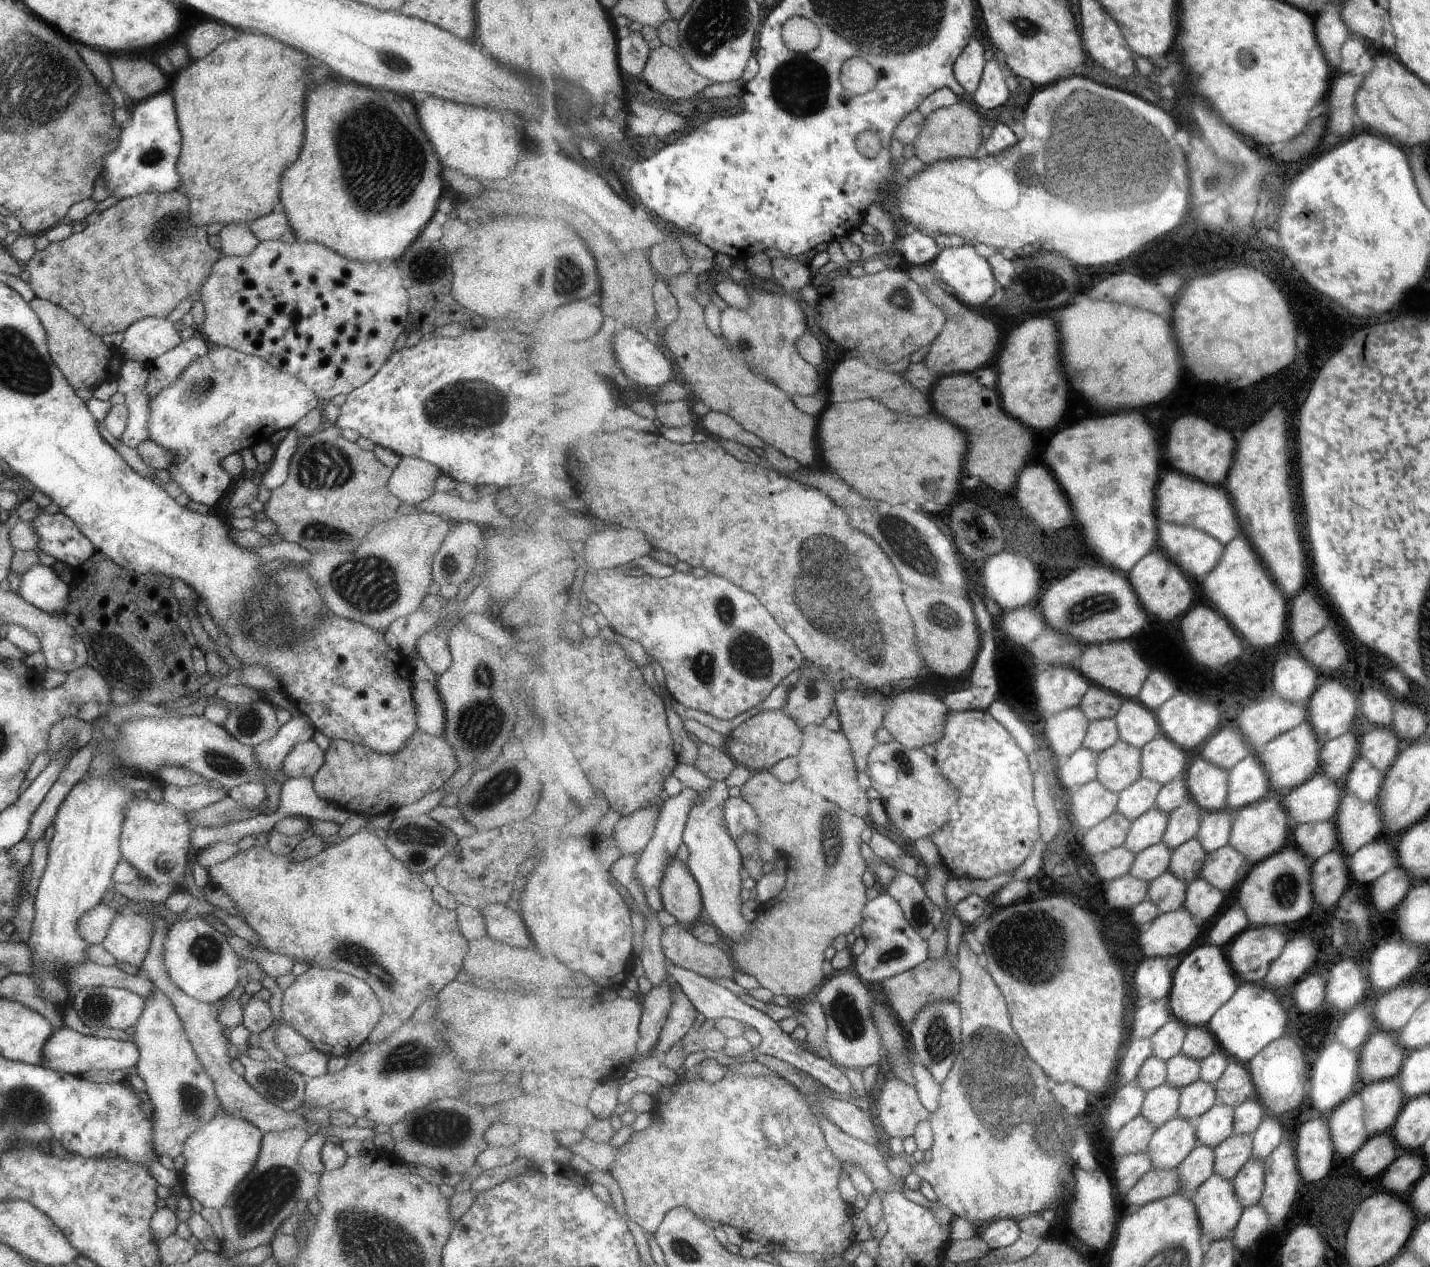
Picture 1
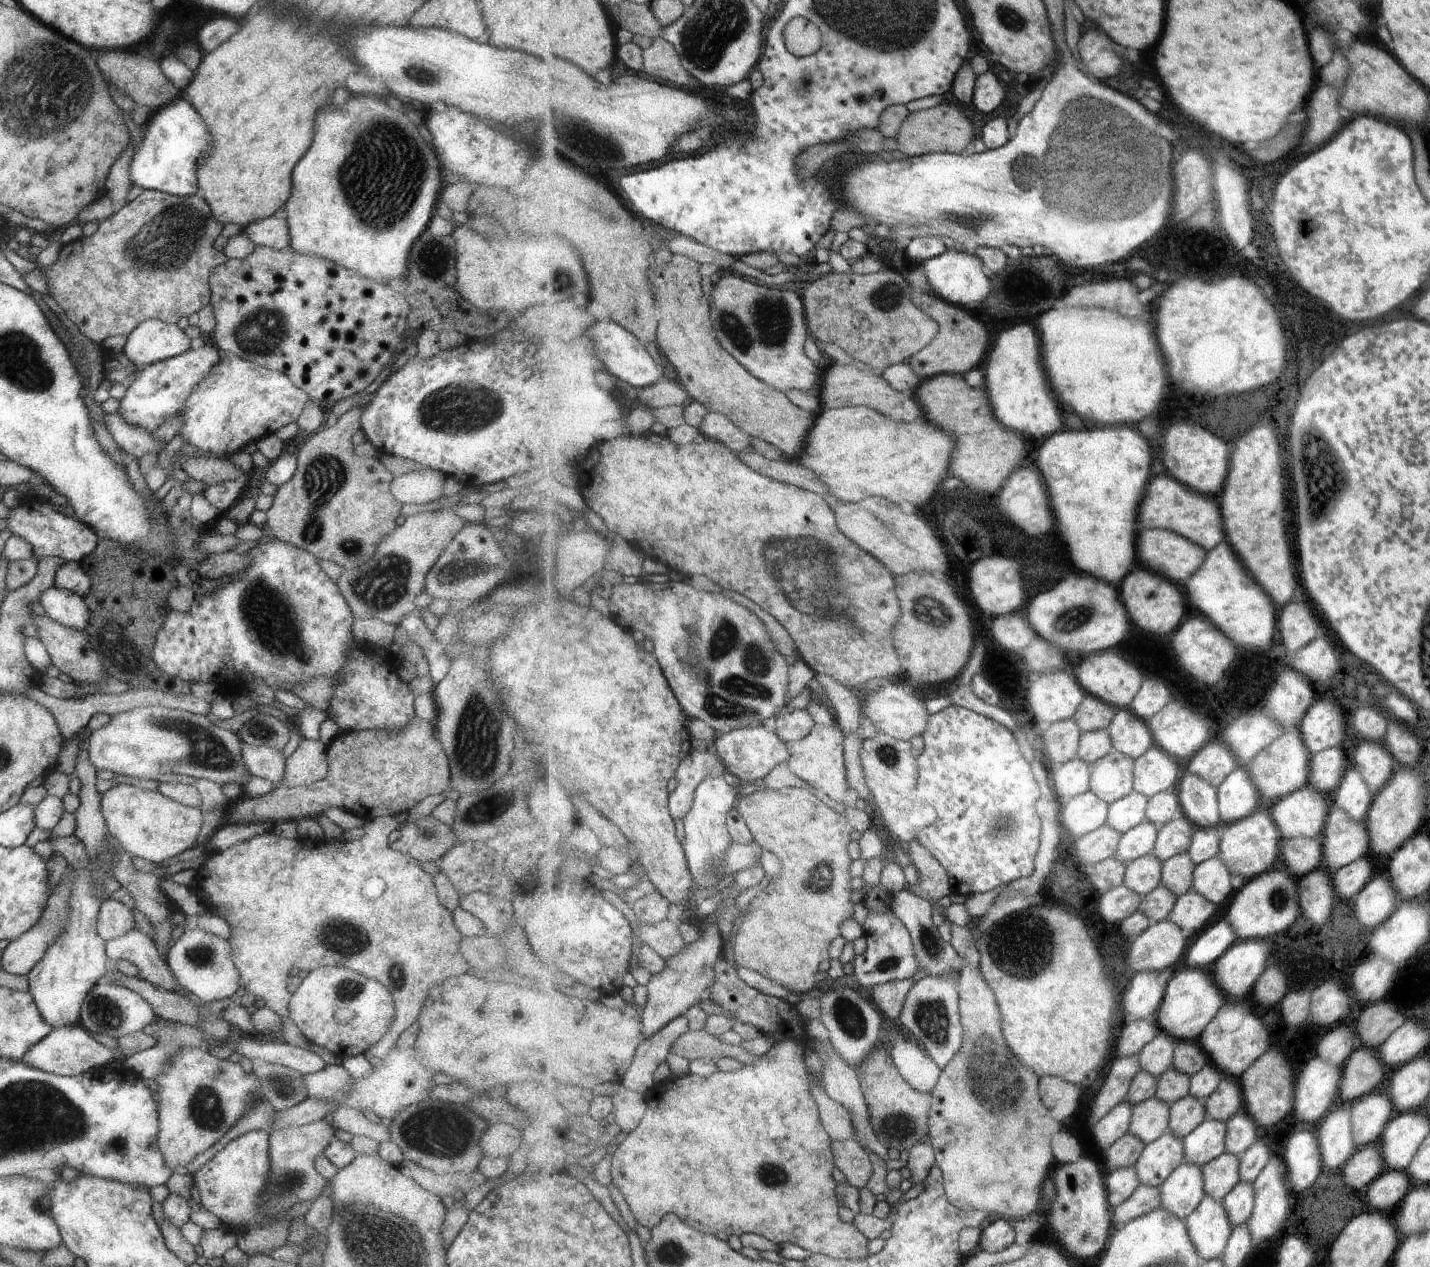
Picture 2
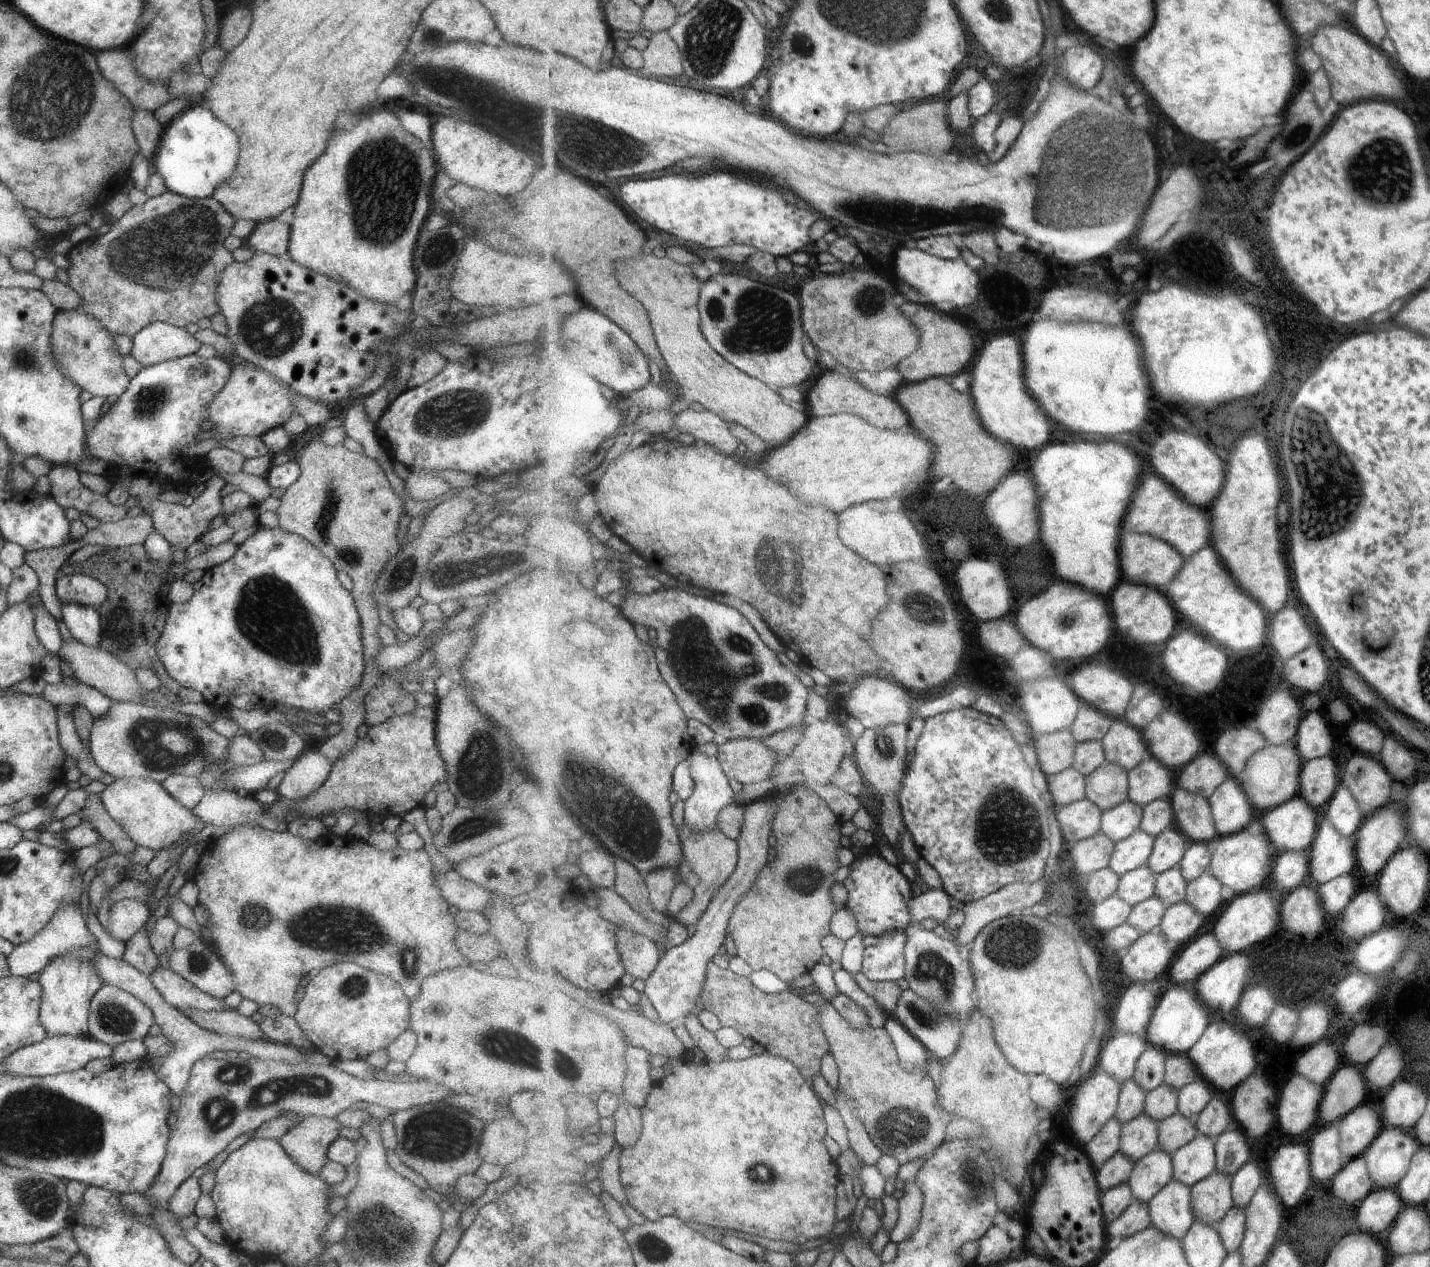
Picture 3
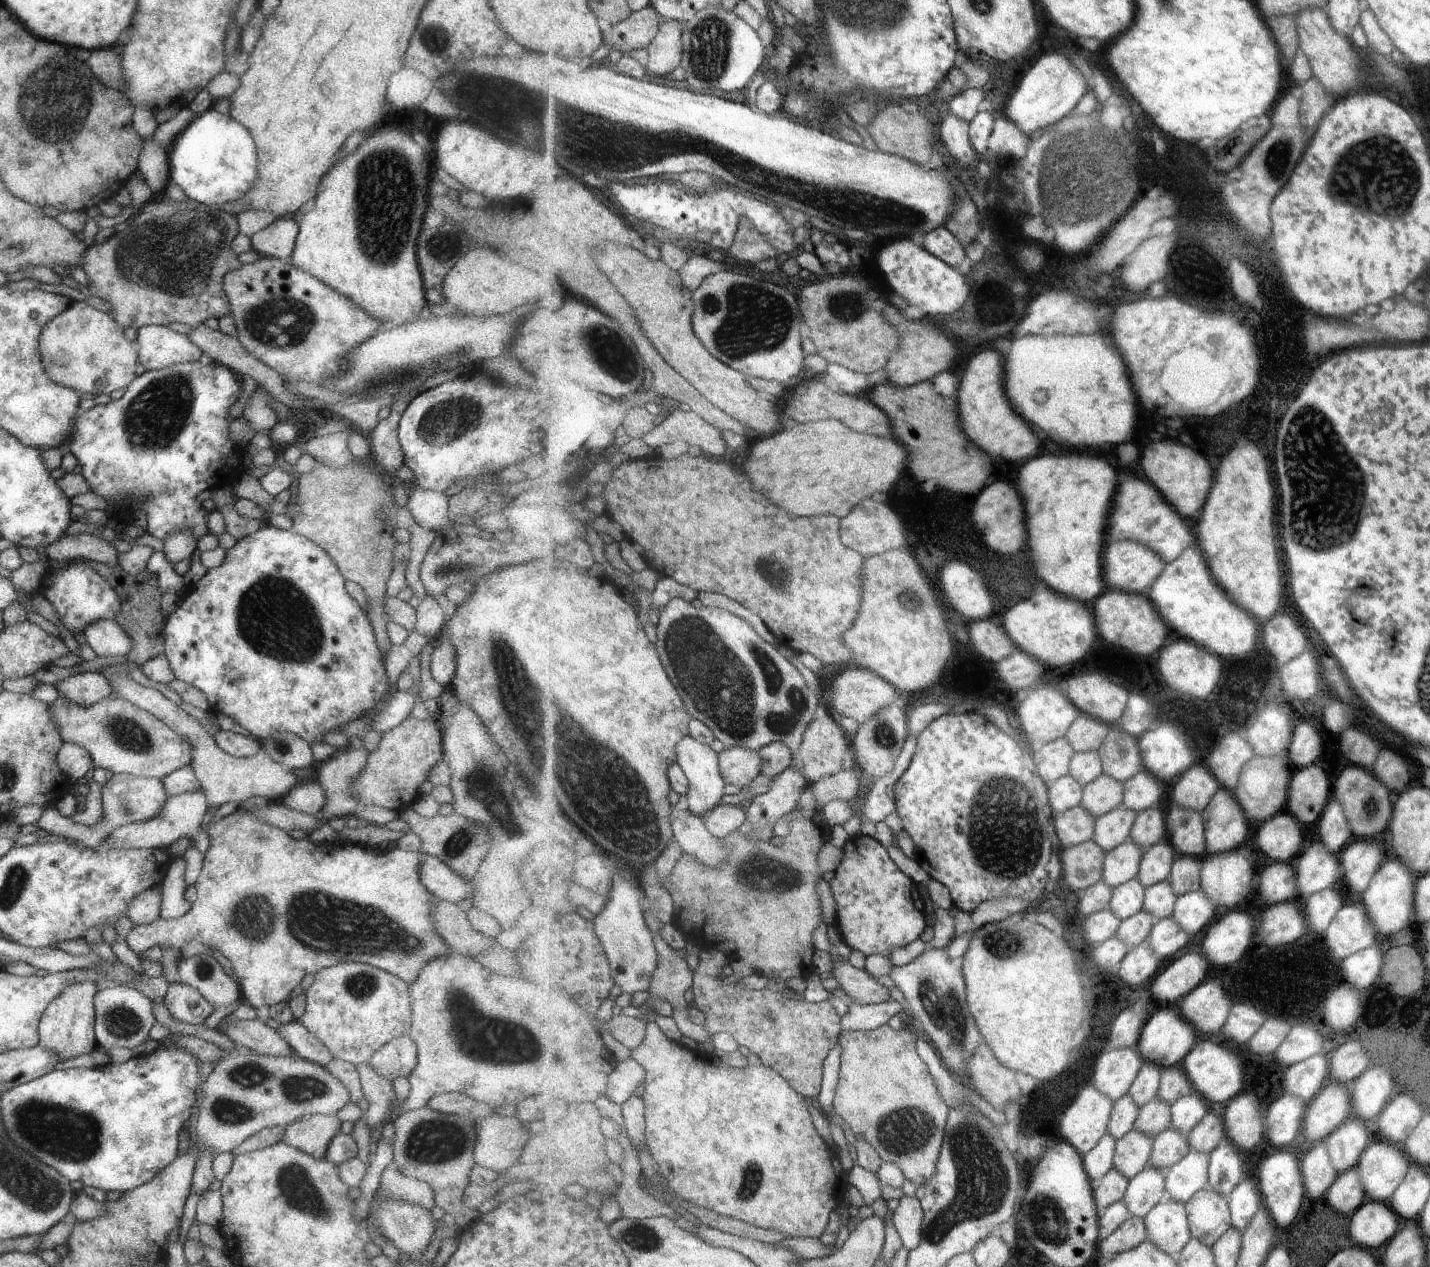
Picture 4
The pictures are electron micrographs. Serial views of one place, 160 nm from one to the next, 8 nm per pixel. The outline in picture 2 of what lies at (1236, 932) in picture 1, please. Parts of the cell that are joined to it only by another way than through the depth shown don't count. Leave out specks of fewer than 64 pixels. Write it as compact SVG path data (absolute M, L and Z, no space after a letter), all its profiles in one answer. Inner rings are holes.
M1220 920L1208 929L1196 935L1195 941L1190 944L1187 954L1187 966L1213 966L1214 962L1223 956L1233 944L1237 942L1233 930L1227 921Z

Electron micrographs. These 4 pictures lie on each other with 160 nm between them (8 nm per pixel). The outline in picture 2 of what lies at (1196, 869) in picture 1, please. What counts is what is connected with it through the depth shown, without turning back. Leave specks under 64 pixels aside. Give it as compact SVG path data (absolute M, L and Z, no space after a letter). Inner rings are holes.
M1189 852L1170 858L1162 868L1162 884L1177 896L1193 890L1196 866Z

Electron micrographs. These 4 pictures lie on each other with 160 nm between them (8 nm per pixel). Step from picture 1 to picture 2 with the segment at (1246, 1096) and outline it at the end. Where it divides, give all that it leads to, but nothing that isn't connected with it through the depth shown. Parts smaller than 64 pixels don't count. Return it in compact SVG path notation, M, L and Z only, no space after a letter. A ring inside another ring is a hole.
M1225 1075L1220 1088L1205 1100L1209 1120L1225 1123L1244 1111L1244 1095L1239 1079Z

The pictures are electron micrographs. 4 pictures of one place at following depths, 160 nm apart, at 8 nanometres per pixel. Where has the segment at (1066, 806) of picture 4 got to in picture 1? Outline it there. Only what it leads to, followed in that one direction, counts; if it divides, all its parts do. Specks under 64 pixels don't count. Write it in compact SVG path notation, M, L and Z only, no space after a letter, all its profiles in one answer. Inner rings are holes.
M1089 749L1078 750L1056 764L1055 777L1069 792L1098 780L1098 754Z

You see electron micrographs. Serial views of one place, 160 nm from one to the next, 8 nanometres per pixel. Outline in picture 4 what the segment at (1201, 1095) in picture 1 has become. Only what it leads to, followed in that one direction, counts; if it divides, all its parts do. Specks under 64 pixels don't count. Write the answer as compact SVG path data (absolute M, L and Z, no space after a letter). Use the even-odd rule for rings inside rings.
M1169 1129L1154 1138L1154 1147L1148 1166L1165 1172L1179 1164L1192 1150L1187 1140L1188 1135Z

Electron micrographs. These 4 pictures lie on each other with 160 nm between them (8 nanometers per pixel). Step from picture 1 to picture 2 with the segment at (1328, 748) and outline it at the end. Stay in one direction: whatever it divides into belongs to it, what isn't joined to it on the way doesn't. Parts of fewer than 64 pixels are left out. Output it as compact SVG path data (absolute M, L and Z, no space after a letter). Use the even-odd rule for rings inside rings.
M1341 746L1333 747L1313 755L1310 760L1309 784L1319 792L1329 794L1335 790L1345 765L1345 754Z

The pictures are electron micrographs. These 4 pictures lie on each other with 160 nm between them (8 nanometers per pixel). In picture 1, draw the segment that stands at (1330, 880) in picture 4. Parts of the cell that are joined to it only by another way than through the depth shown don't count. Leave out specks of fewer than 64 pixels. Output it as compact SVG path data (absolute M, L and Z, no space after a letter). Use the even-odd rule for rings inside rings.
M1342 792L1335 813L1337 848L1349 858L1362 846L1375 841L1381 832L1381 808L1376 800L1363 801L1349 792Z

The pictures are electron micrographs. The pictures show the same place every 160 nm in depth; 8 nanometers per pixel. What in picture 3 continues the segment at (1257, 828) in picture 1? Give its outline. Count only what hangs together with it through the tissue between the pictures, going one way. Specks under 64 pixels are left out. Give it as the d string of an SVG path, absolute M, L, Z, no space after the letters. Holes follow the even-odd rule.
M1247 829L1229 836L1217 836L1209 843L1209 849L1212 852L1209 872L1215 875L1224 886L1231 889L1231 893L1236 896L1261 890L1273 866L1271 856L1275 854L1275 850L1271 843L1269 836L1265 834L1253 836L1251 832L1247 832Z

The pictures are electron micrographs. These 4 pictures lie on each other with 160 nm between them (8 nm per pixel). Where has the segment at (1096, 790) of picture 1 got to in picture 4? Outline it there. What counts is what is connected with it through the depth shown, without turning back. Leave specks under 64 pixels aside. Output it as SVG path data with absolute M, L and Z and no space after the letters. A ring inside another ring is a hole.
M1083 806L1058 813L1056 834L1059 848L1074 847L1094 840L1097 818Z

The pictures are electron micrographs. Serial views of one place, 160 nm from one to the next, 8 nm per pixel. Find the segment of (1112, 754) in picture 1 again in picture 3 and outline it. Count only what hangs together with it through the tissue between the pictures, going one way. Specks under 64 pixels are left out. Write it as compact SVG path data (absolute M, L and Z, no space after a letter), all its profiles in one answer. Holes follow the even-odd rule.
M1107 762L1087 777L1086 798L1109 811L1130 798L1130 777L1121 765Z

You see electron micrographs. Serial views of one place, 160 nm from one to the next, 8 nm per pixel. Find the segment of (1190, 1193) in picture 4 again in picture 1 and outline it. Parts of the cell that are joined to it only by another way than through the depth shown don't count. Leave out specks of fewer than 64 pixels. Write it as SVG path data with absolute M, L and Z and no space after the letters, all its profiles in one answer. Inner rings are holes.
M1217 1103L1207 1114L1197 1118L1197 1136L1200 1144L1217 1148L1235 1132L1236 1109Z

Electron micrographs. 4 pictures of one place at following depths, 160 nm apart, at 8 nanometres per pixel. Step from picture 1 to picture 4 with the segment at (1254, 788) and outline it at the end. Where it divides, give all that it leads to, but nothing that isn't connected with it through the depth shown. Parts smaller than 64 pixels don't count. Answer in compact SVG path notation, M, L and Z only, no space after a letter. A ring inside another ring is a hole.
M1221 787L1202 814L1206 820L1206 851L1210 855L1228 853L1245 846L1249 834L1249 820L1244 808L1231 790Z

